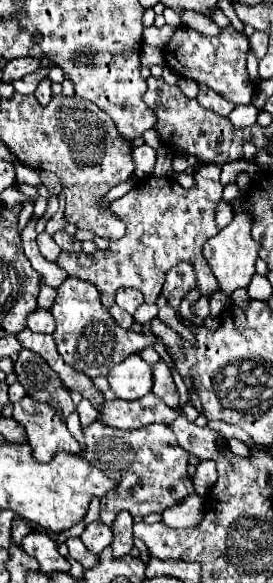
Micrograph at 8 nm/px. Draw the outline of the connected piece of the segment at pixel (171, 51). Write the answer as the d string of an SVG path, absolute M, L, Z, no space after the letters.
M234 25L222 27L220 35L216 35L216 37L202 35L202 33L194 31L194 29L190 29L190 27L180 27L172 35L172 45L168 41L168 45L164 47L164 57L166 57L168 67L172 67L174 71L178 71L180 75L184 75L188 79L194 79L196 83L204 83L204 85L212 87L216 93L222 93L226 99L230 99L236 105L248 105L252 101L252 95L254 95L254 85L252 85L252 81L248 77L248 71L246 71L248 51L250 51L248 37L244 33L240 33L240 31L236 31Z

